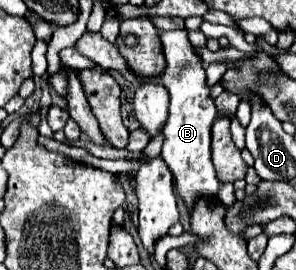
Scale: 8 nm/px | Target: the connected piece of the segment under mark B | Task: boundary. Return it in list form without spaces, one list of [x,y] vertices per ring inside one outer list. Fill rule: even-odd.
[[[161,30],[159,32],[163,52],[167,58],[167,68],[161,76],[161,84],[169,90],[169,120],[163,128],[163,150],[161,158],[167,162],[173,172],[173,180],[177,182],[177,190],[185,204],[191,208],[193,202],[201,196],[215,198],[219,190],[219,182],[215,176],[215,168],[211,164],[209,148],[211,148],[211,126],[215,122],[217,110],[211,98],[211,88],[205,78],[205,68],[201,66],[201,56],[195,52],[193,44],[187,38],[187,30]]]

